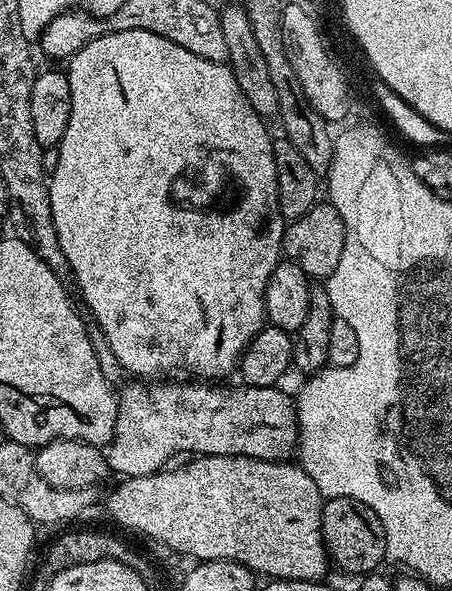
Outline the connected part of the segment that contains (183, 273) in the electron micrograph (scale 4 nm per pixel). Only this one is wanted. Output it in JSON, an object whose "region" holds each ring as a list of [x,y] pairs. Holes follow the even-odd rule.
{"region":[[[111,30],[101,34],[69,59],[68,66],[72,88],[72,116],[68,120],[68,128],[64,128],[64,136],[57,144],[59,160],[52,175],[52,220],[56,224],[56,236],[60,240],[60,252],[64,252],[68,260],[73,281],[78,281],[78,290],[90,309],[87,310],[89,317],[94,318],[100,328],[104,328],[104,336],[108,336],[108,344],[112,344],[112,352],[116,352],[116,360],[120,360],[123,371],[127,375],[134,374],[130,376],[135,379],[166,380],[171,376],[178,376],[181,370],[190,374],[186,376],[193,376],[198,380],[221,379],[218,378],[221,374],[237,367],[247,344],[262,329],[266,316],[264,296],[268,280],[283,257],[282,234],[287,223],[278,207],[274,143],[272,134],[266,131],[267,123],[255,112],[252,104],[244,100],[244,92],[240,92],[240,84],[236,84],[236,76],[232,76],[226,62],[204,60],[204,56],[196,56],[196,52],[188,52],[188,48],[180,48],[180,44],[172,44],[172,40],[165,36],[156,36],[152,32]],[[230,142],[234,142],[234,158],[238,161],[234,166],[234,174],[238,177],[239,188],[242,189],[238,207],[227,214],[211,209],[209,218],[205,209],[186,210],[190,208],[175,204],[168,193],[168,183],[172,176],[181,175],[185,171],[182,169],[201,150],[226,150]]]}

